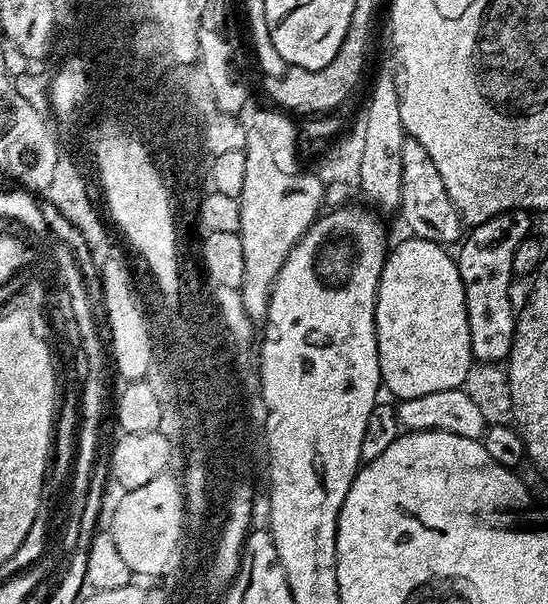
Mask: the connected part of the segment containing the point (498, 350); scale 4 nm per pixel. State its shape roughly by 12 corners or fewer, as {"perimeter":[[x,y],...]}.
{"perimeter":[[532,214],[472,226],[455,258],[471,354],[500,362],[516,318],[513,252]]}

